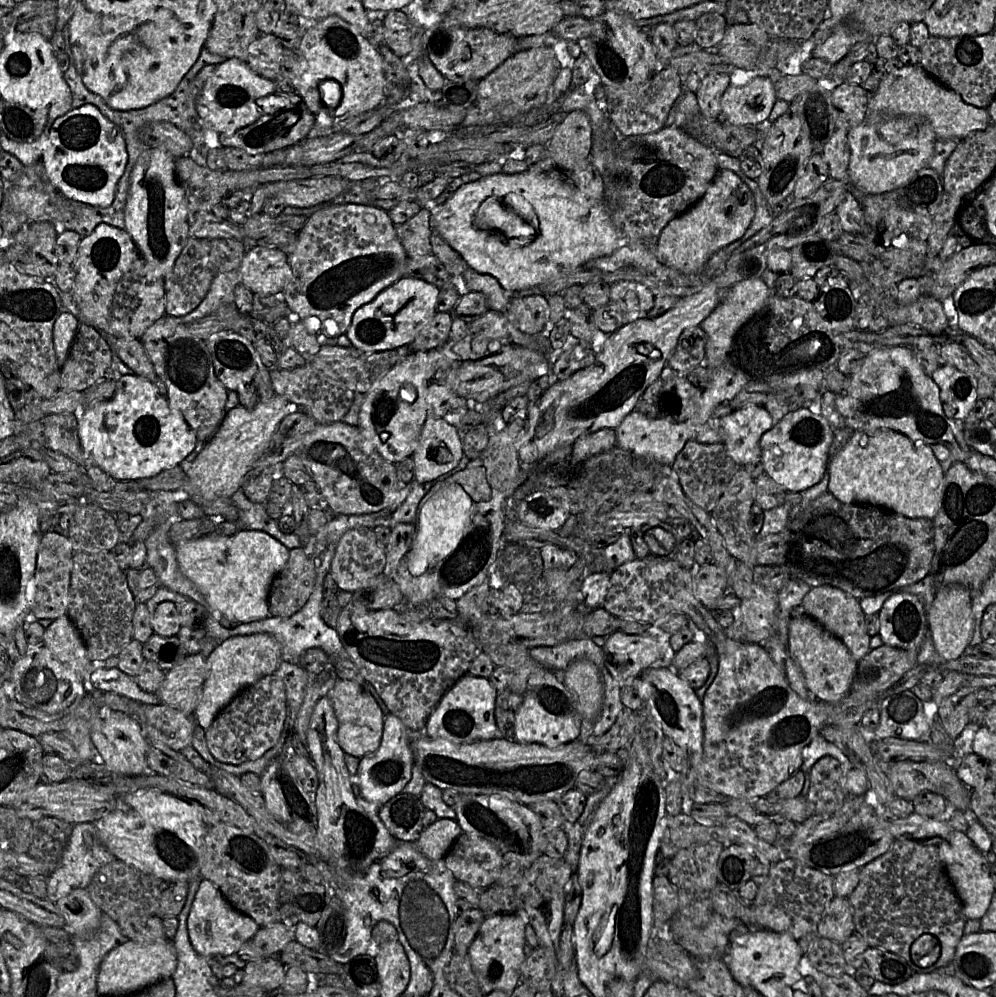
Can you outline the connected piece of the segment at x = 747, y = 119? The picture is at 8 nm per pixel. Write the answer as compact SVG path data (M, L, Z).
M777 68L765 77L755 77L745 84L730 85L721 98L721 115L727 123L734 126L756 126L769 120L772 109L777 101L775 83L782 78Z

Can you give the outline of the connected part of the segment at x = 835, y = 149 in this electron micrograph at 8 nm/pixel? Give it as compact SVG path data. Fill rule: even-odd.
M836 129L822 151L822 157L829 168L830 179L847 181L849 163L848 131Z

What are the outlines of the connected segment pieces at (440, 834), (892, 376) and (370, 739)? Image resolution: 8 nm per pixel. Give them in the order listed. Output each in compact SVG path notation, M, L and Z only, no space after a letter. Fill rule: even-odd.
M438 819L425 828L414 843L427 858L443 860L461 833L463 831L456 820Z
M892 346L872 350L869 353L865 354L865 358L862 361L862 364L858 368L856 368L853 371L853 373L850 374L848 377L849 377L848 387L845 390L843 390L840 394L837 394L835 398L836 409L842 416L846 427L854 431L892 430L901 433L912 440L922 441L923 443L926 443L928 445L944 443L950 447L952 456L956 459L957 462L965 463L965 461L973 453L973 450L965 442L964 421L950 419L946 416L940 399L939 387L935 384L932 378L923 371L910 348L903 346Z
M337 679L328 696L338 720L337 740L343 751L360 759L375 752L382 741L385 715L370 692L356 682Z

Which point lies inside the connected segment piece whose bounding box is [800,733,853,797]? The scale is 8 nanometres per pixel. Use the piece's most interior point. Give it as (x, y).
(818, 748)

